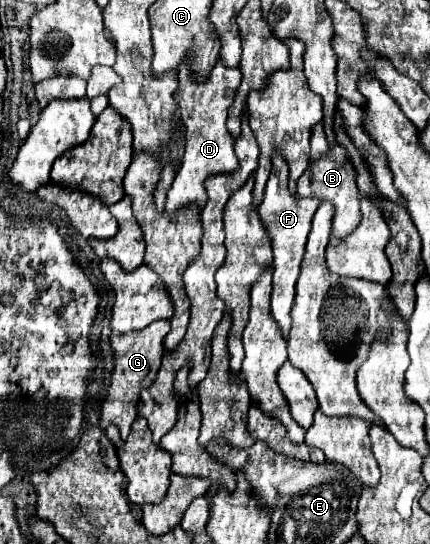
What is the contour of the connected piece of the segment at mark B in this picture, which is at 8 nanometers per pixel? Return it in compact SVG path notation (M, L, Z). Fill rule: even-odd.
M318 122L312 130L310 136L310 146L312 150L328 150L328 148L338 148L338 156L334 156L332 150L326 152L324 158L316 158L310 162L308 170L300 176L298 180L298 196L318 196L320 200L328 200L334 204L336 214L334 214L334 224L332 224L332 236L336 238L344 238L348 236L360 222L360 194L358 194L358 186L356 186L356 178L354 178L354 166L350 162L350 158L346 158L346 150L342 150L342 146L334 144L330 146L326 142L326 134L322 130L322 122Z

